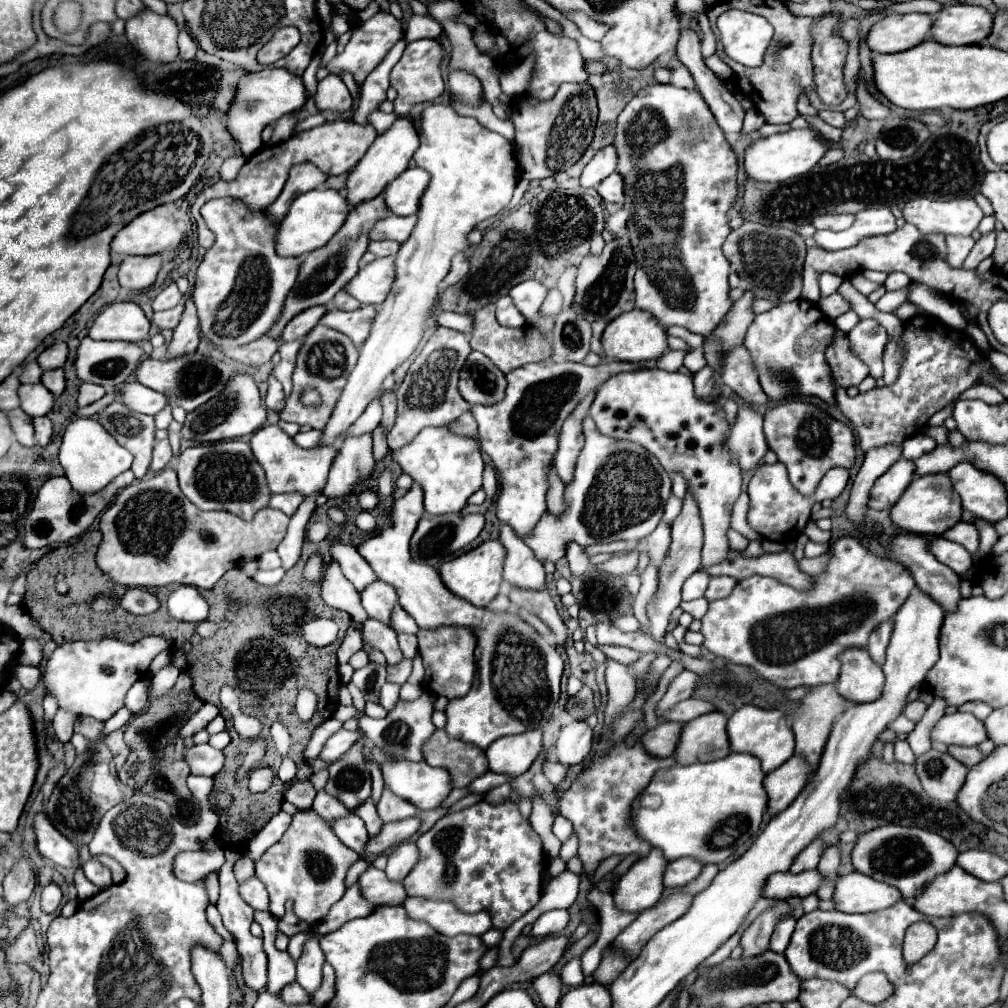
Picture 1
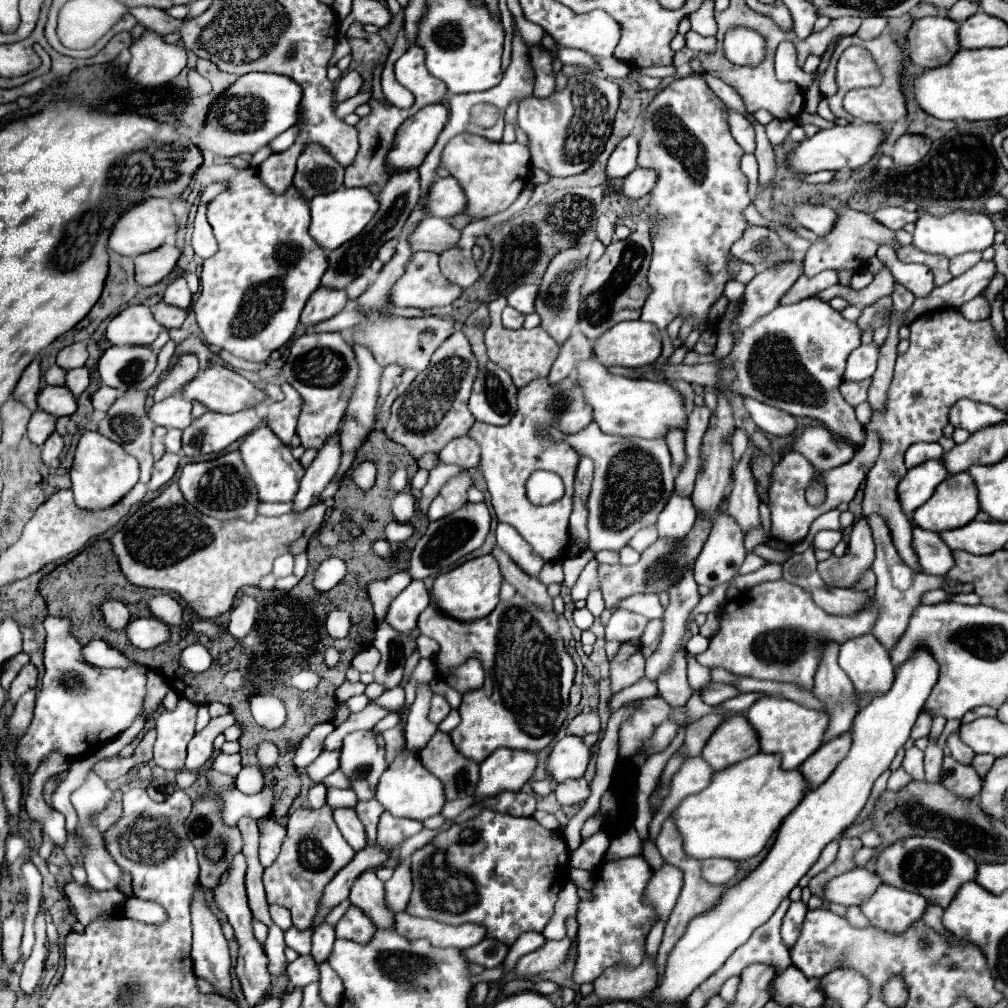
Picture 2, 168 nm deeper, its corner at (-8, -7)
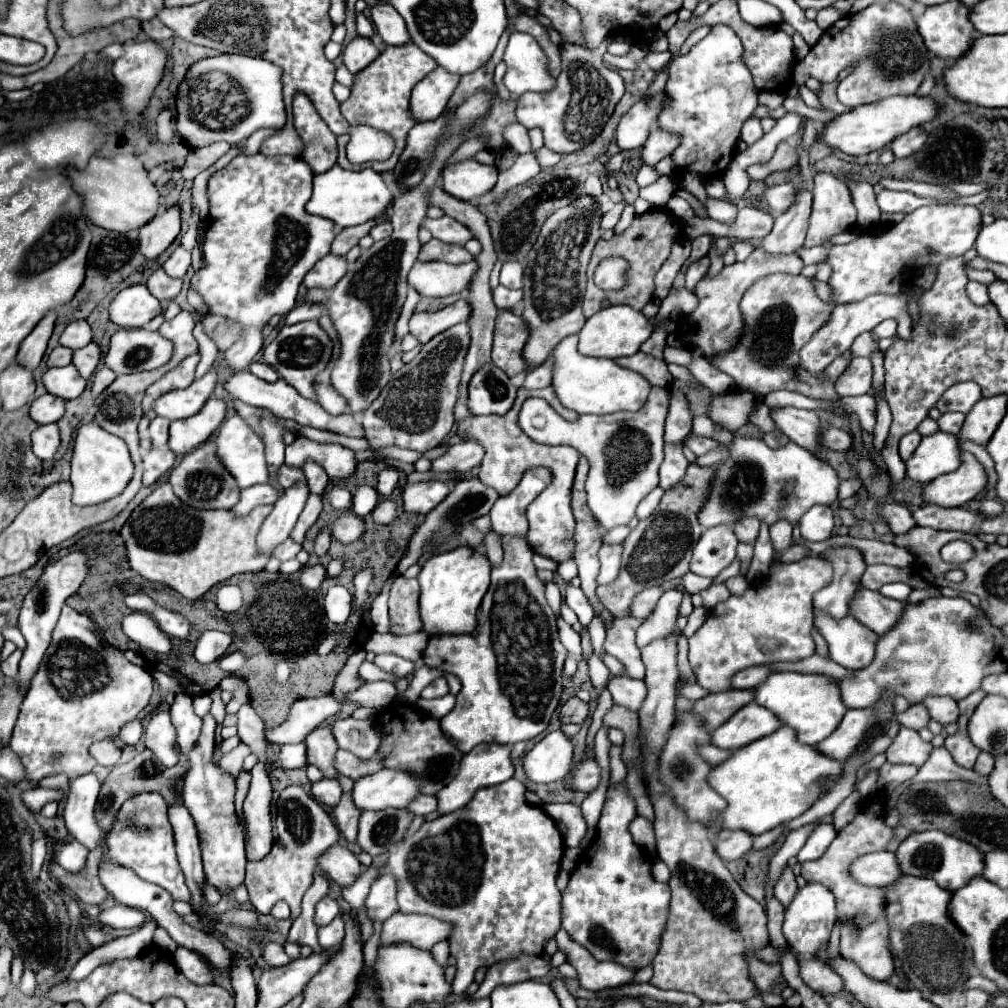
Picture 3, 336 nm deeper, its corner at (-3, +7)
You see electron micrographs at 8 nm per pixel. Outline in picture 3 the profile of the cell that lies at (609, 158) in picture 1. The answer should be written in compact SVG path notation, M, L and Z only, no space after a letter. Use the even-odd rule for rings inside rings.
M639 101L637 105L633 105L617 125L617 131L615 131L617 147L621 151L631 151L635 147L641 147L649 137L649 131L653 127L657 113L659 109L653 109L651 103L647 101Z

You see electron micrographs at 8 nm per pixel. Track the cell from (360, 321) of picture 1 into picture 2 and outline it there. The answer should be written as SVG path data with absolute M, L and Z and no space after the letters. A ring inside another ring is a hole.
M388 317L378 321L366 321L356 325L354 329L354 341L368 347L374 355L374 359L386 367L392 363L402 365L404 369L416 369L424 371L430 363L432 353L452 335L456 333L456 323L452 319L444 317Z

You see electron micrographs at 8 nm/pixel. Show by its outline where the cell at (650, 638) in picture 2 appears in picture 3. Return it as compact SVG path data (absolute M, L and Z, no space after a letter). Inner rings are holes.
M677 589L665 591L661 595L661 599L657 601L653 613L641 623L641 627L637 629L637 645L643 647L647 643L651 643L657 637L667 635L677 621L679 615L679 605L681 605L683 593Z

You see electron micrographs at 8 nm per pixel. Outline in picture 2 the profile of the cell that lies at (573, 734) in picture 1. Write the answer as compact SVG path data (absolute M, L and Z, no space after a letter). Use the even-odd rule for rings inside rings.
M566 735L560 739L552 753L546 759L548 775L556 783L564 783L568 779L580 779L590 761L590 747L576 735Z

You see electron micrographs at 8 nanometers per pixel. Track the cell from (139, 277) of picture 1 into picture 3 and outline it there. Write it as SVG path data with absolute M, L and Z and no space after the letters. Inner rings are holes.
M169 207L165 213L151 219L151 223L139 229L139 251L145 259L159 257L179 235L179 207Z

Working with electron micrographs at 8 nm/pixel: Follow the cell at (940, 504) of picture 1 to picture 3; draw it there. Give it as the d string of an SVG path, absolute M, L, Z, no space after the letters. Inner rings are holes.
M961 451L961 465L955 473L945 473L923 487L923 501L929 505L953 509L975 499L987 485L987 475L983 465L971 455Z

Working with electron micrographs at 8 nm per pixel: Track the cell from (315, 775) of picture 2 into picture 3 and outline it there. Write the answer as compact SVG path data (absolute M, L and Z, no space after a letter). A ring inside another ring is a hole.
M305 743L299 745L281 745L281 755L275 761L275 765L281 765L283 769L295 769L307 765L307 747Z

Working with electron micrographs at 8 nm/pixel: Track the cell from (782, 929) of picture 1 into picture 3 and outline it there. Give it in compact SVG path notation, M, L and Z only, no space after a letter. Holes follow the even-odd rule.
M787 867L783 871L783 877L779 879L779 883L775 885L775 897L781 901L783 907L787 907L795 895L797 895L797 881L795 881L791 867Z

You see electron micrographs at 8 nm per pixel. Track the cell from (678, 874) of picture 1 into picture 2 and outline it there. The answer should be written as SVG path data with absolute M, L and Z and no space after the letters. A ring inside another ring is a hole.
M704 859L702 875L710 883L728 883L738 871L738 861L732 859Z

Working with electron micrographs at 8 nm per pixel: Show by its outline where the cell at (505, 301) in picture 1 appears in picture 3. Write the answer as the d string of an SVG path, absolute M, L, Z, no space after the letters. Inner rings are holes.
M499 285L497 289L493 289L493 301L497 305L497 309L513 309L519 301L523 299L523 291L521 289L507 289L503 285Z

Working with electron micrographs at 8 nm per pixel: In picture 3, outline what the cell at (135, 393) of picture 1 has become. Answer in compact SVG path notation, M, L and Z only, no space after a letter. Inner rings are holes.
M219 352L215 365L211 367L211 371L207 371L201 379L193 381L189 387L177 389L177 391L169 391L169 393L161 395L153 403L153 411L157 415L161 415L161 417L171 419L171 421L195 415L195 411L199 411L203 407L203 403L213 393L213 387L217 383L217 366L223 358L223 352Z

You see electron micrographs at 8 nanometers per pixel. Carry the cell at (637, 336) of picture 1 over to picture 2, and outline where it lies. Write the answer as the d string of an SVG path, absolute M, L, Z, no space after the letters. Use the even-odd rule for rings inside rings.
M624 321L600 335L594 345L594 357L604 367L646 367L662 353L662 337L658 327L644 321Z

